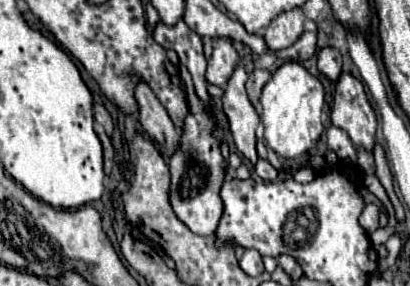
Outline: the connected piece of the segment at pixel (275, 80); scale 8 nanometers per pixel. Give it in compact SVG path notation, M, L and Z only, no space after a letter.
M298 62L282 64L266 82L260 96L260 104L264 108L262 112L264 138L278 156L296 158L316 146L324 130L320 120L324 106L324 86L302 64Z

